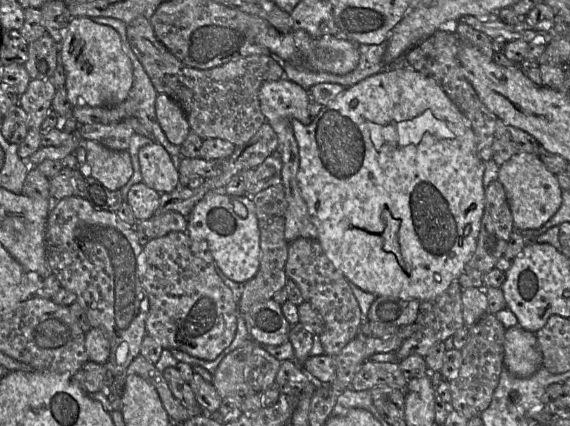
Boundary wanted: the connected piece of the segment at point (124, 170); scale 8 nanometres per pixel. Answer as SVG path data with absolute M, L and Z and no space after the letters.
M87 140L84 141L86 150L86 164L90 175L109 190L121 190L133 175L133 165L130 154L127 151L114 151L102 144Z

